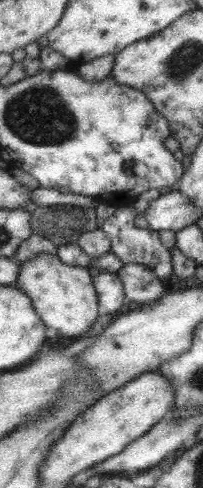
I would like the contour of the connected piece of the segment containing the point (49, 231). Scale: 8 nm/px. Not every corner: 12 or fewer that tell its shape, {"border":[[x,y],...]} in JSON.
{"border":[[33,207],[34,234],[58,247],[98,227],[96,208]]}

